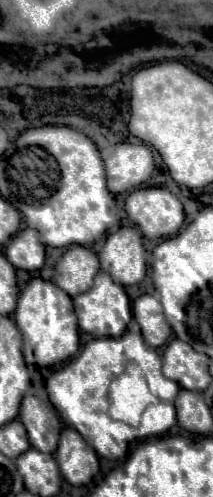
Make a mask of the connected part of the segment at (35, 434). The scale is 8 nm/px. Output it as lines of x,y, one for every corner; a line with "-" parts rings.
26,394
22,398
18,418
28,432
32,448
44,454
52,454
58,442
58,434
62,430
62,422
58,420
58,414
54,412
54,408
48,402
42,402
40,398

